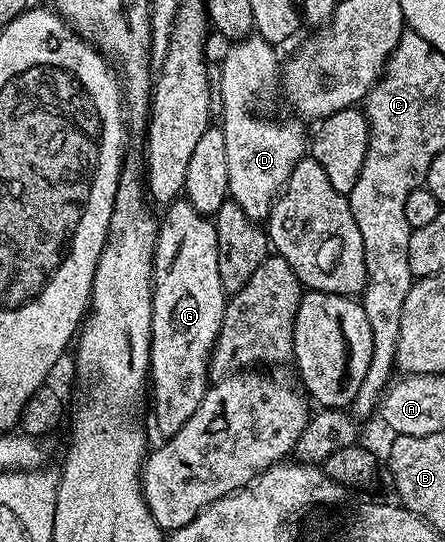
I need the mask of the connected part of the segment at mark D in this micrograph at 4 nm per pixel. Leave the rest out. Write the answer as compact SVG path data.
M252 36L232 42L226 48L227 55L223 58L219 74L217 70L217 98L223 101L221 127L228 156L228 195L230 201L241 204L241 212L245 212L245 216L262 223L270 216L273 204L283 191L283 185L289 180L293 168L308 153L309 134L303 131L304 123L298 117L290 116L284 122L274 122L271 118L255 114L255 97L269 93L274 86L276 89L281 78L281 58L275 55L276 47L264 38Z

